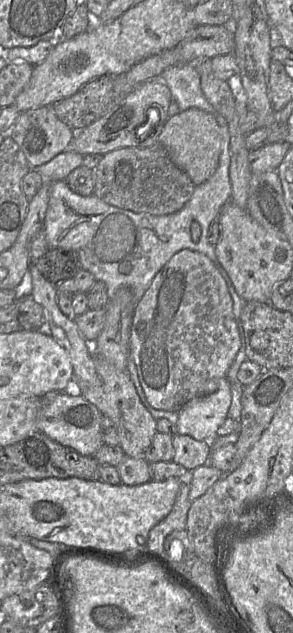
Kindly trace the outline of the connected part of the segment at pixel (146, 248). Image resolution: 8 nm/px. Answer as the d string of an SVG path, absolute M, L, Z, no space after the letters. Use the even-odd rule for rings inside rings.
M196 62L176 64L167 67L160 79L168 86L172 100L181 111L198 108L216 118L221 134L221 153L218 166L213 175L202 184L196 185L191 198L177 212L167 215L135 213L107 204L95 194L81 196L73 192L65 180L51 184L49 202L44 220L44 233L49 248L63 248L76 254L80 267L90 272L96 281L103 281L111 299L118 289L128 287L138 304L149 288L155 275L170 258L182 249L190 249L206 255L216 266L226 282L233 301L233 314L237 322L241 347L226 377L230 384L239 381L237 373L240 365L247 360L245 337L240 316L245 305L236 292L231 279L215 254L215 246L208 240L208 228L218 217L220 210L230 200L232 188L229 176L230 168L230 132L226 119L208 102L201 90L201 78Z

